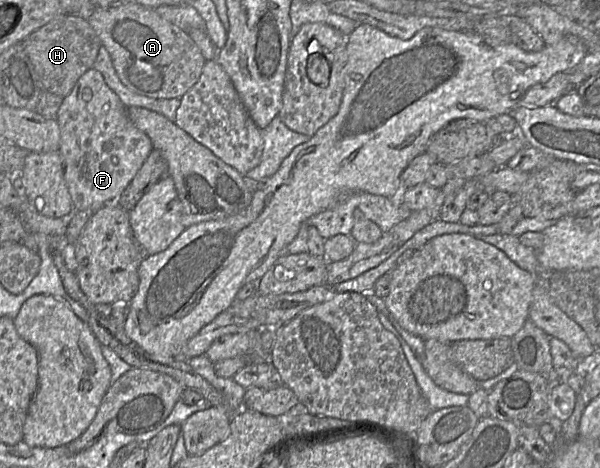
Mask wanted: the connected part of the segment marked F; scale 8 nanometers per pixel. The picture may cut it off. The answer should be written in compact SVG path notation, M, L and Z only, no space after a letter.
M94 67L87 70L72 91L63 98L56 120L60 128L59 151L63 160L64 178L75 211L97 211L109 203L115 203L154 150L150 138L129 120L127 107Z

